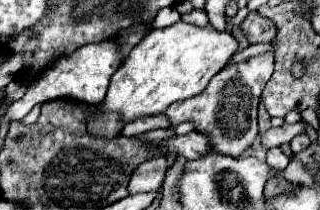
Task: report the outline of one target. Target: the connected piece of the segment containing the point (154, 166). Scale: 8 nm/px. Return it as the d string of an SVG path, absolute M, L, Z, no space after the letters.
M158 156L154 160L144 162L142 166L138 166L134 170L134 174L130 178L130 184L128 184L130 194L160 190L164 176L166 176L166 170L168 170L168 158L166 156Z

